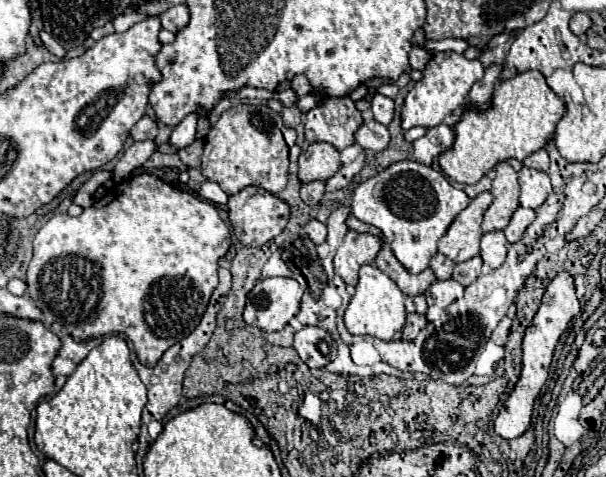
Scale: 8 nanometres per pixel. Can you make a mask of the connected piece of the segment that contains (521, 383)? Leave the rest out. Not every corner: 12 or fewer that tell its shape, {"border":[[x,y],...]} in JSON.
{"border":[[574,280],[546,286],[522,340],[522,374],[494,422],[512,440],[530,426],[554,346],[580,314]]}

